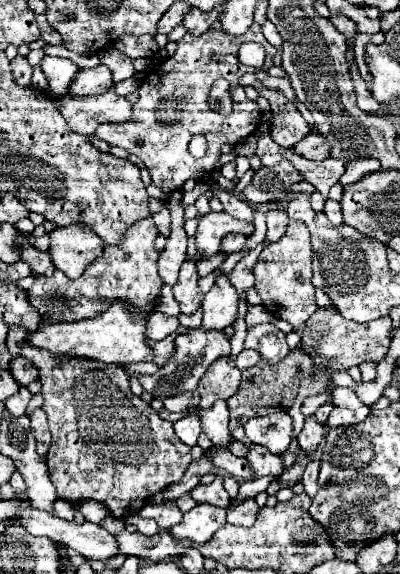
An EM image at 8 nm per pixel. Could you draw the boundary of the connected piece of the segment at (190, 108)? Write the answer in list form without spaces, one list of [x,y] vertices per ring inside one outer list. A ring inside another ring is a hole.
[[[253,24],[243,36],[231,36],[225,30],[209,30],[201,36],[193,36],[187,32],[177,42],[177,52],[155,68],[151,68],[137,94],[139,100],[133,104],[133,116],[127,122],[119,124],[101,124],[95,132],[97,138],[109,142],[111,146],[125,148],[129,154],[141,158],[145,168],[151,174],[151,184],[161,188],[165,194],[179,190],[187,180],[201,180],[215,170],[215,164],[221,156],[223,144],[239,144],[243,138],[253,134],[261,122],[261,112],[257,102],[245,96],[245,88],[239,84],[239,78],[247,72],[255,74],[257,70],[239,62],[237,52],[243,42],[257,42],[267,50],[267,62],[261,70],[269,70],[269,60],[273,64],[275,46],[271,46],[261,34],[259,26]],[[225,78],[231,82],[231,98],[233,112],[229,116],[221,116],[209,108],[209,90],[213,80]],[[201,134],[207,140],[207,154],[203,158],[193,158],[187,150],[191,136]]]

